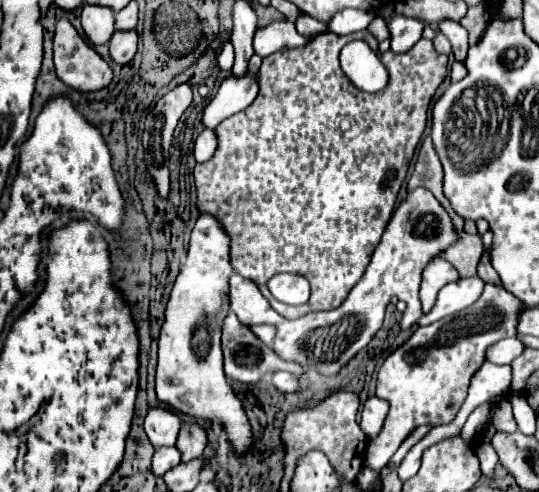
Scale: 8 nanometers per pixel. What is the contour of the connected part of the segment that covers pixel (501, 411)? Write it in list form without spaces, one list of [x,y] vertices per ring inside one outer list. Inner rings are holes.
[[[507,399],[500,401],[493,410],[492,423],[497,431],[514,433],[517,430],[511,404]]]

